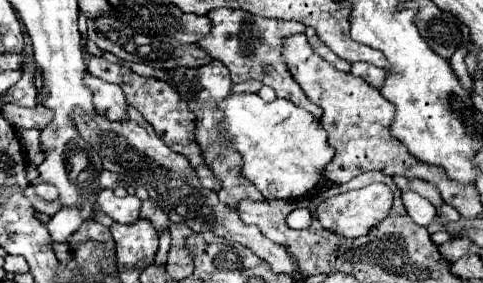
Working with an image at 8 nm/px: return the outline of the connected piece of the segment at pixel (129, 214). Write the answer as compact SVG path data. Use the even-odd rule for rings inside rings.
M105 189L97 197L97 203L115 223L129 225L129 223L135 223L139 219L141 201L135 195L127 195L123 199L119 199L113 195L113 189Z

